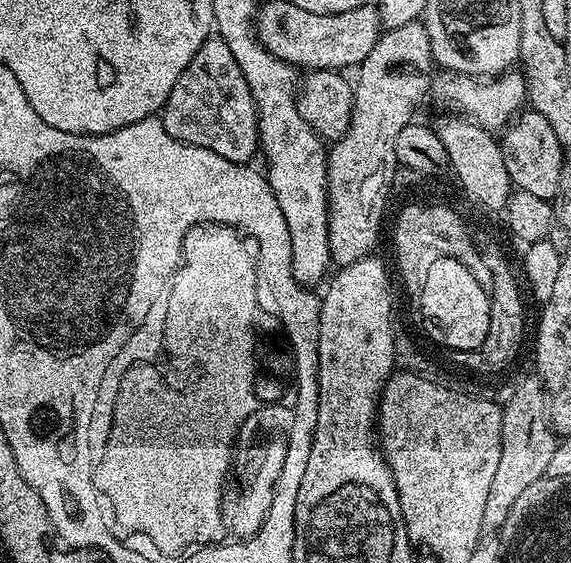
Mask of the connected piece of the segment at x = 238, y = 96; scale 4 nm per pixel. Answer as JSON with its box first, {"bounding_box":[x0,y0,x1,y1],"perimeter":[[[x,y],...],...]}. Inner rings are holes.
{"bounding_box":[162,37,258,163],"perimeter":[[[209,37],[202,41],[198,53],[190,57],[190,65],[182,69],[182,77],[174,81],[170,89],[170,97],[164,102],[162,118],[166,133],[183,143],[189,143],[202,149],[210,149],[210,153],[218,153],[218,157],[226,157],[226,161],[248,163],[252,154],[258,151],[258,116],[256,102],[250,93],[250,85],[246,85],[246,77],[242,77],[242,69],[238,69],[238,61],[234,61],[234,53],[230,53],[230,45],[219,37]]]}

